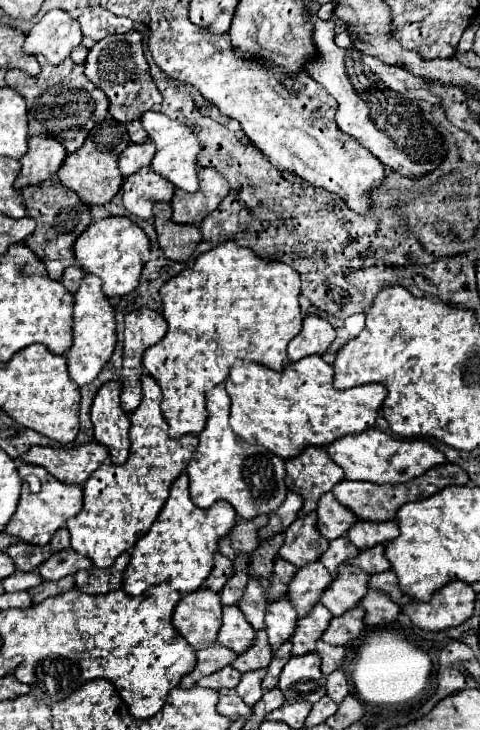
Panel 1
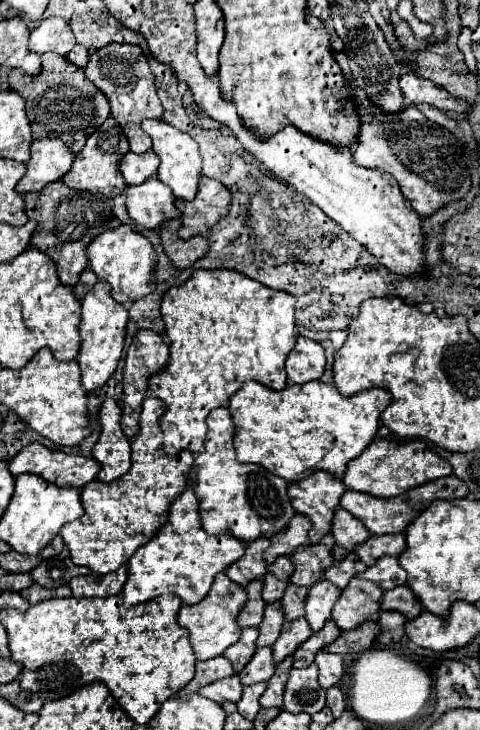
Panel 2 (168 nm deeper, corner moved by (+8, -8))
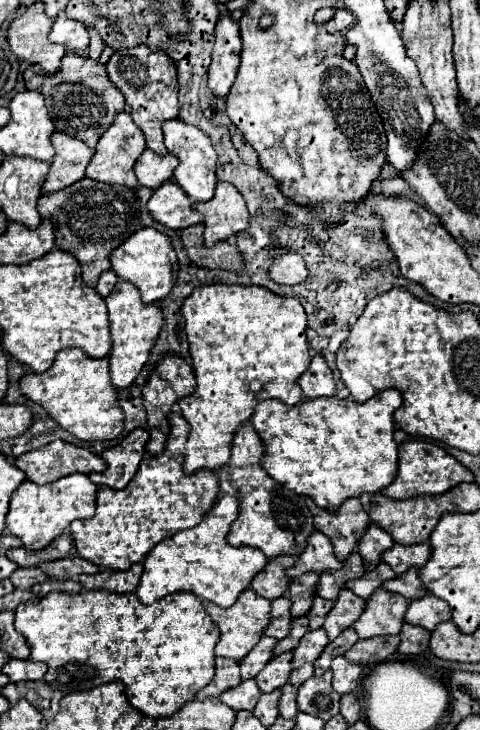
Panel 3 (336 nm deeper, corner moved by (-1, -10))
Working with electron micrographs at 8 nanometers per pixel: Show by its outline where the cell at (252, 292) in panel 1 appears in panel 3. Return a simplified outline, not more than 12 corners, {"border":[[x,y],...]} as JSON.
{"border":[[210,284],[182,304],[198,382],[184,472],[220,470],[256,400],[302,400],[298,298]]}

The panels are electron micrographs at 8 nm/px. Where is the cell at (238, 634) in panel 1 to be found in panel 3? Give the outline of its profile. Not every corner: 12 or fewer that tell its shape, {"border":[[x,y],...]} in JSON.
{"border":[[270,636],[240,660],[242,680],[256,678],[272,660],[278,640]]}

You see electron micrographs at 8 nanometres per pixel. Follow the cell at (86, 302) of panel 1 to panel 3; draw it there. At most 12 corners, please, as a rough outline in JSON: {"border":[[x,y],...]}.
{"border":[[118,280],[106,298],[110,376],[136,382],[160,336],[160,306]]}

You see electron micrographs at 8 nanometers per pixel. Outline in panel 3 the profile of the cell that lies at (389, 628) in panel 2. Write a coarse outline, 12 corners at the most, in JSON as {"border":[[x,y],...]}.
{"border":[[404,624],[398,652],[418,656],[428,650],[430,632]]}

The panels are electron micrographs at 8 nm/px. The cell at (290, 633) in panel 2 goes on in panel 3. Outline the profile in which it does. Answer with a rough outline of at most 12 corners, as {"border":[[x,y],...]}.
{"border":[[324,628],[306,632],[294,650],[292,666],[300,668],[322,654]]}

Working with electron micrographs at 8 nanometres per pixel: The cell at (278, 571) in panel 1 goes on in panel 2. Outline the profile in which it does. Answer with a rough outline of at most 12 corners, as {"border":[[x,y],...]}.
{"border":[[287,584],[281,598],[285,620],[303,616],[307,588]]}

